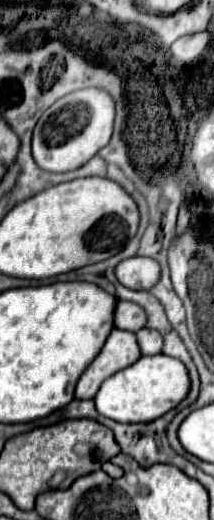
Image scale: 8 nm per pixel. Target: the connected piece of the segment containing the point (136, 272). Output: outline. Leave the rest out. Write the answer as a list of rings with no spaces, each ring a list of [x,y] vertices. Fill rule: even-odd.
[[[131,257],[117,265],[117,279],[127,289],[151,289],[161,275],[161,267],[151,257]]]

